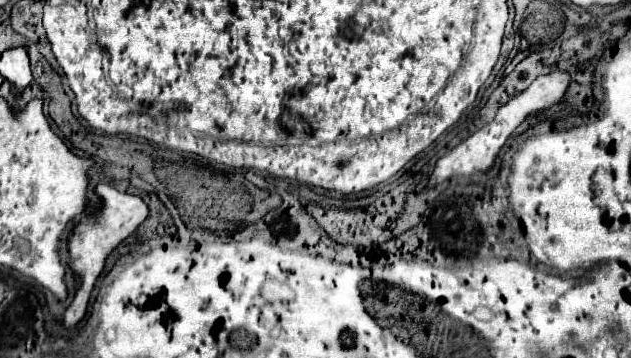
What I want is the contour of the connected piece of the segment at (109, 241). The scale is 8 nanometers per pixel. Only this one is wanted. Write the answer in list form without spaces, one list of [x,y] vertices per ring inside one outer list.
[[[99,184],[97,186],[97,194],[103,198],[103,210],[99,218],[87,218],[83,220],[81,228],[75,228],[71,242],[69,242],[69,252],[71,252],[71,268],[75,268],[75,272],[81,276],[81,286],[71,302],[71,306],[65,312],[65,328],[75,328],[85,312],[87,312],[87,304],[89,304],[89,296],[91,290],[97,282],[97,276],[101,274],[101,270],[105,268],[105,260],[107,256],[131,234],[139,228],[139,224],[143,224],[149,216],[149,206],[143,202],[143,198],[135,198],[133,194],[123,194],[119,192],[115,186],[111,184]]]

